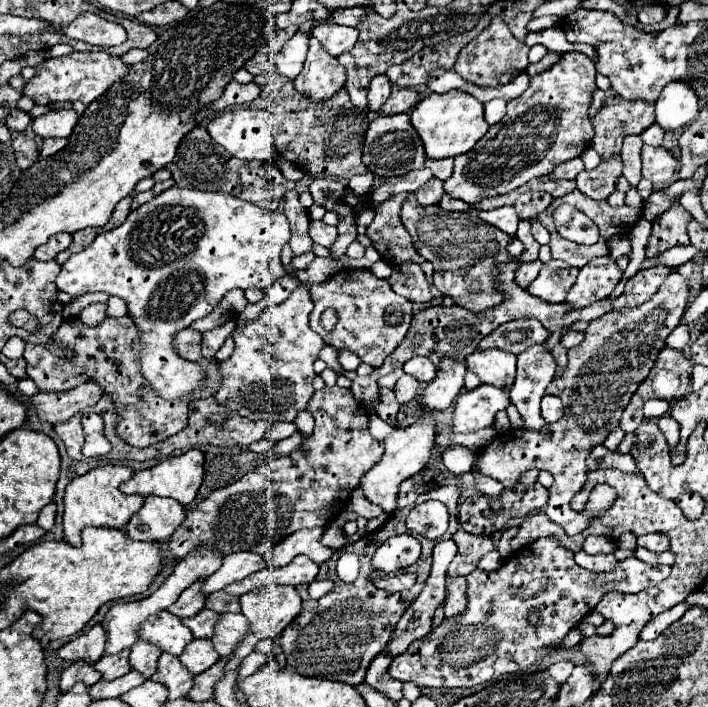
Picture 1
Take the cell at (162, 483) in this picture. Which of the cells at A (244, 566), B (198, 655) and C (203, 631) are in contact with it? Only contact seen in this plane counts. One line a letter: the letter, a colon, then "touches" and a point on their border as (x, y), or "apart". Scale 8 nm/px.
A: apart
B: apart
C: apart

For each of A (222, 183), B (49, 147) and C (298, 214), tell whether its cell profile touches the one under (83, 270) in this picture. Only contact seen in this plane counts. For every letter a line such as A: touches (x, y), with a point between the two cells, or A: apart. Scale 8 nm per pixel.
A: touches (230, 193)
B: apart
C: touches (288, 223)

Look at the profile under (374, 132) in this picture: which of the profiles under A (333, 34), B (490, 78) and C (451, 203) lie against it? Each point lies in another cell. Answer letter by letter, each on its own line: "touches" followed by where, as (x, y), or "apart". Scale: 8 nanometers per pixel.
A: apart
B: apart
C: apart

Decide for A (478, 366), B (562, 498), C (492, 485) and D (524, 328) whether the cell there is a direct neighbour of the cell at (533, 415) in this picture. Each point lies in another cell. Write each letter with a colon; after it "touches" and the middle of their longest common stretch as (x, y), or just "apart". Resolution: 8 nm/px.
A: touches (515, 373)
B: touches (535, 429)
C: apart
D: touches (530, 346)

